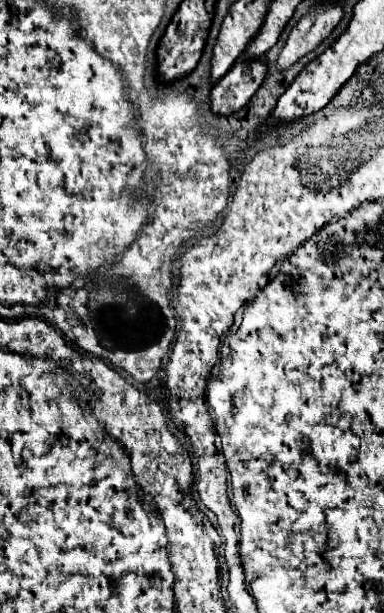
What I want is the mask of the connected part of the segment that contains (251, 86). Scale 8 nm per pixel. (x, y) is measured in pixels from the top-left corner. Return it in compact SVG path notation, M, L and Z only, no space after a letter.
M257 59L255 63L249 63L251 73L247 73L247 75L243 73L245 67L247 67L245 61L235 63L229 69L229 73L213 85L209 101L211 101L211 111L215 115L227 117L227 115L243 109L251 101L255 91L259 89L259 85L267 73L265 63L261 59Z

